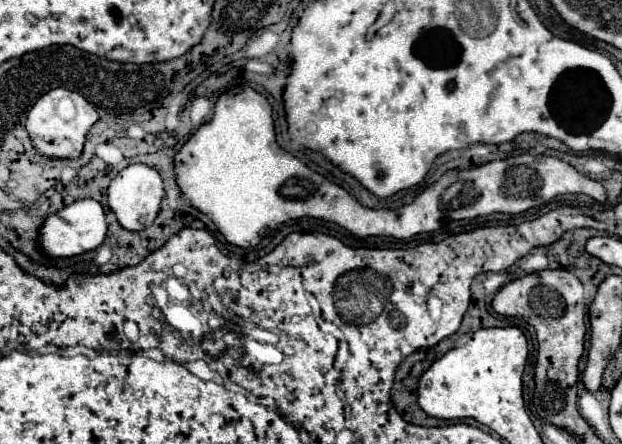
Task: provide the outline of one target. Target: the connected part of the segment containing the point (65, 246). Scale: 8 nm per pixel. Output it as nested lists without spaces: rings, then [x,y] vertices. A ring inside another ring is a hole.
[[[85,198],[51,214],[41,226],[39,242],[47,256],[75,256],[75,254],[95,250],[97,246],[103,244],[105,236],[107,236],[107,220],[105,220],[103,206],[97,200]]]

